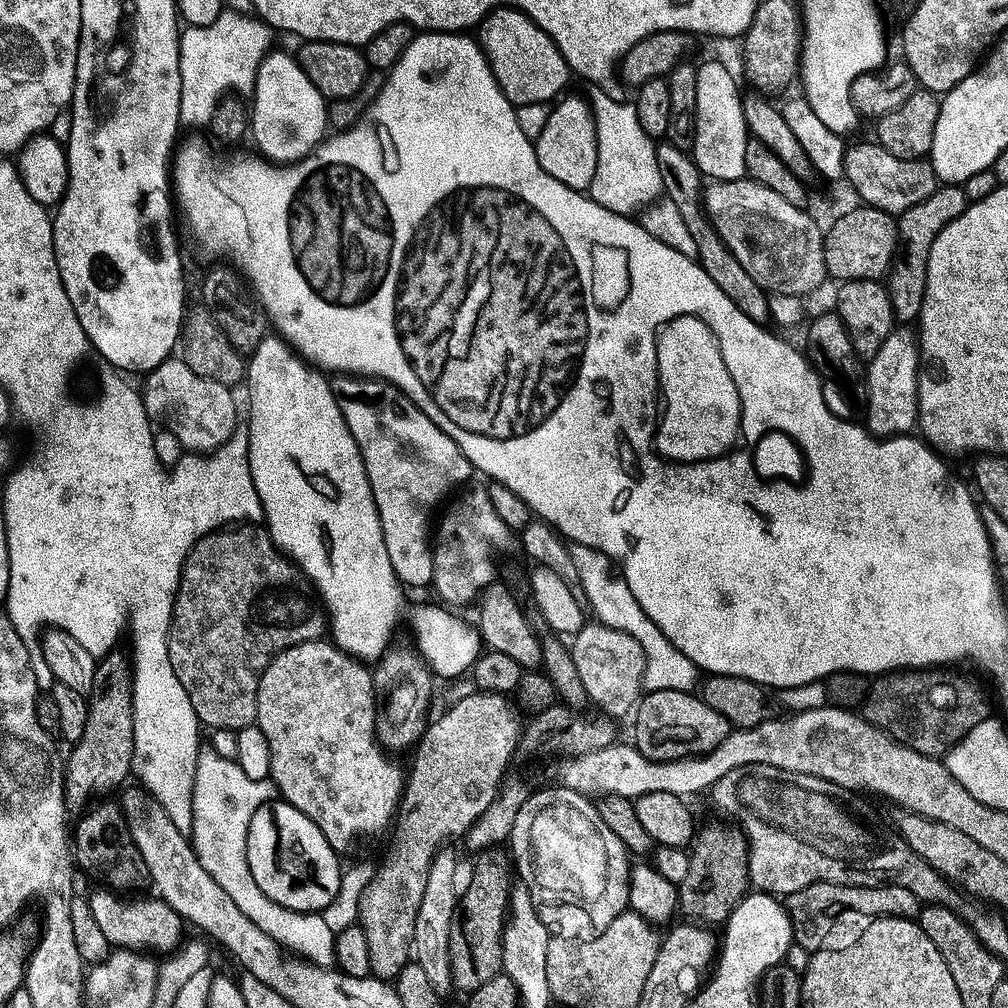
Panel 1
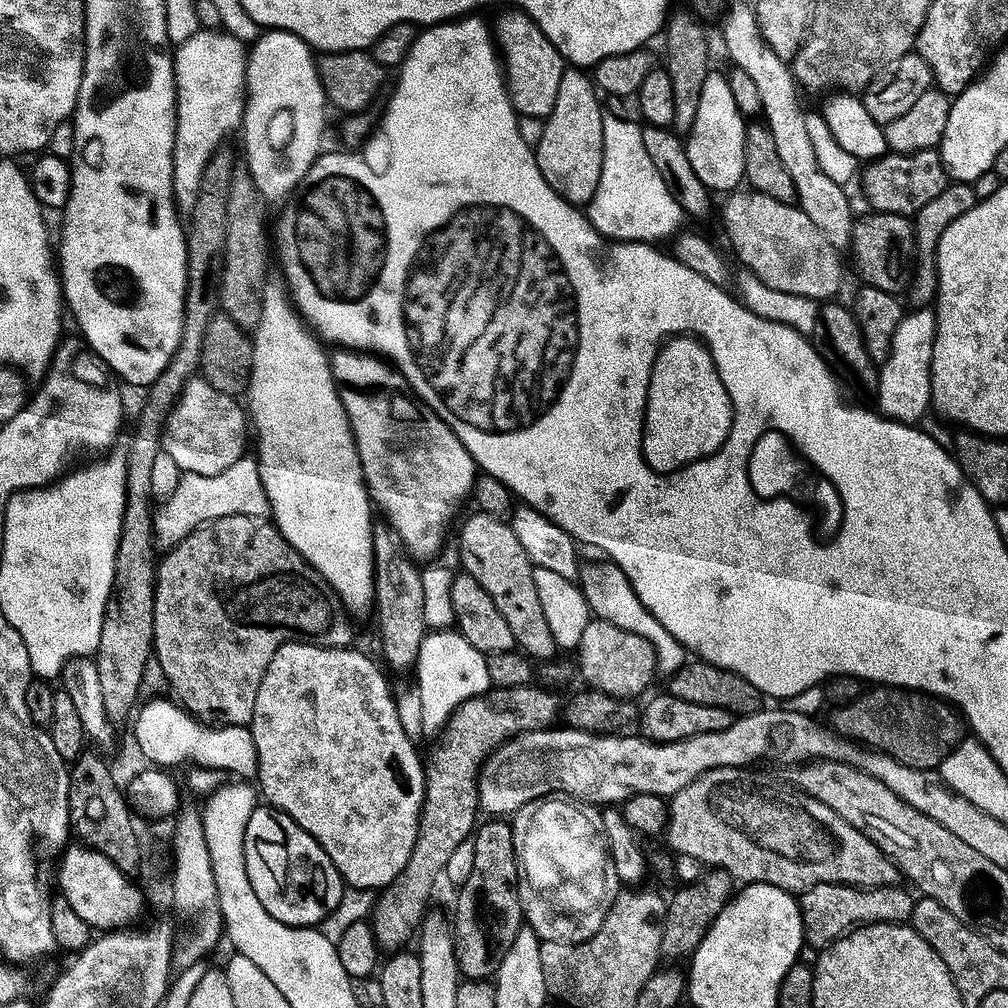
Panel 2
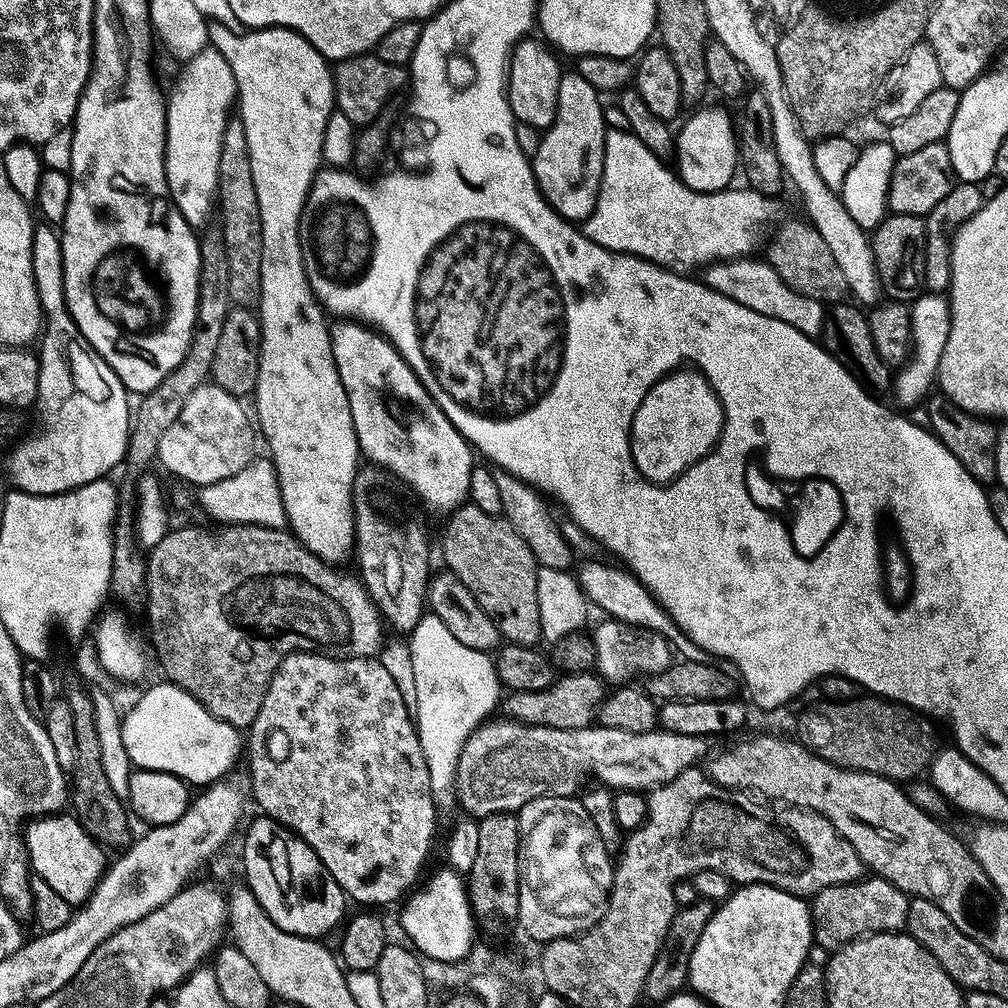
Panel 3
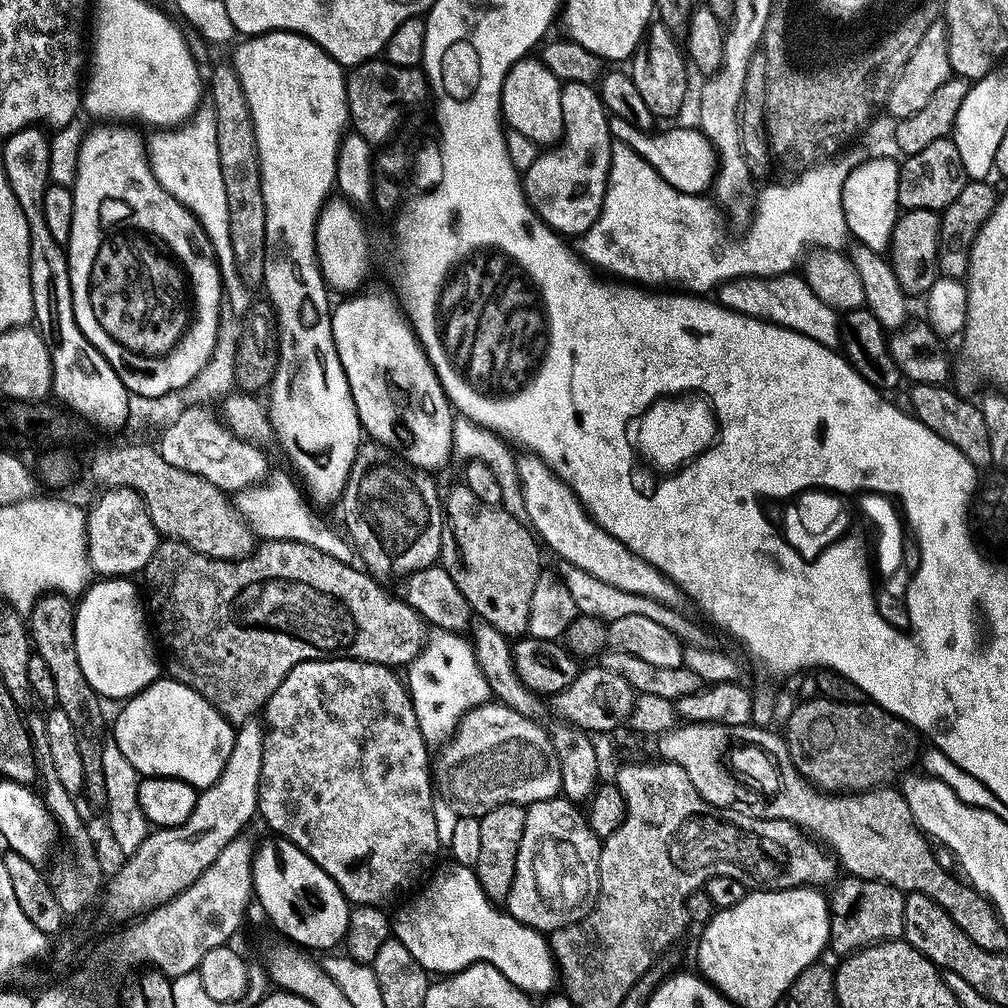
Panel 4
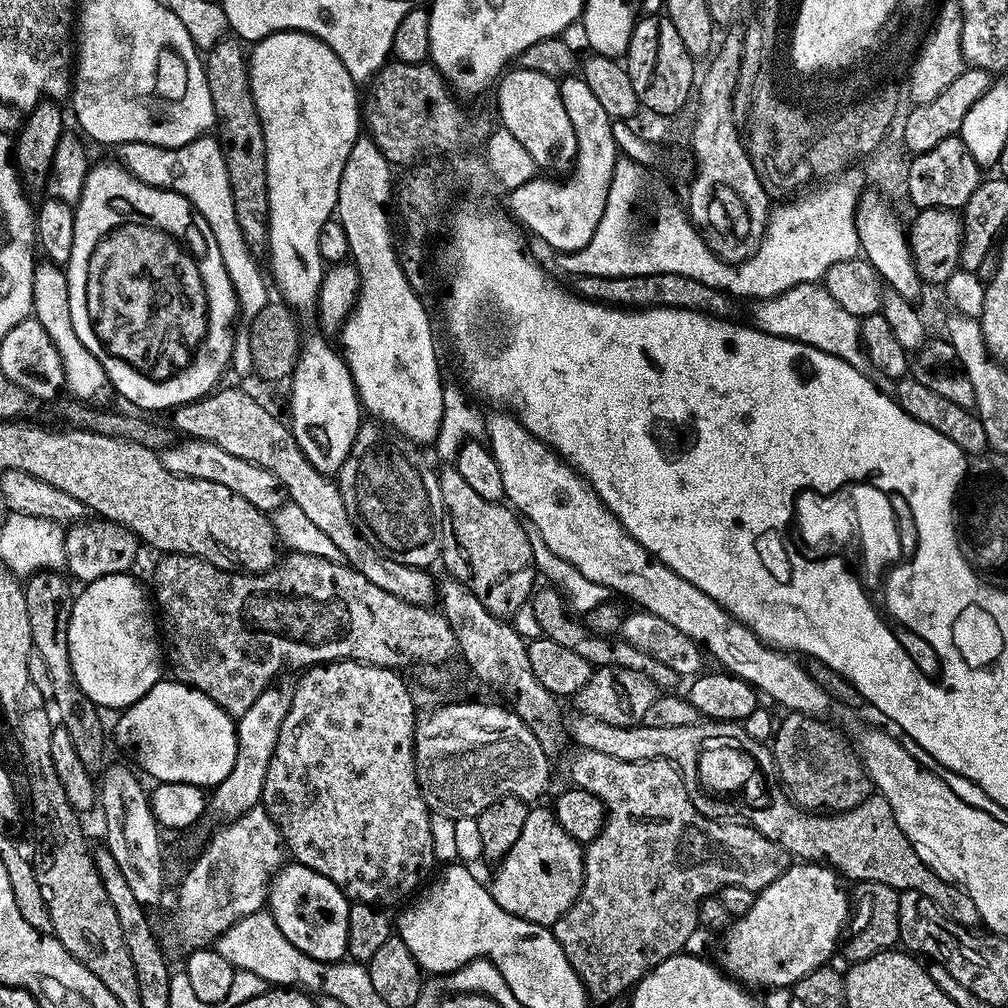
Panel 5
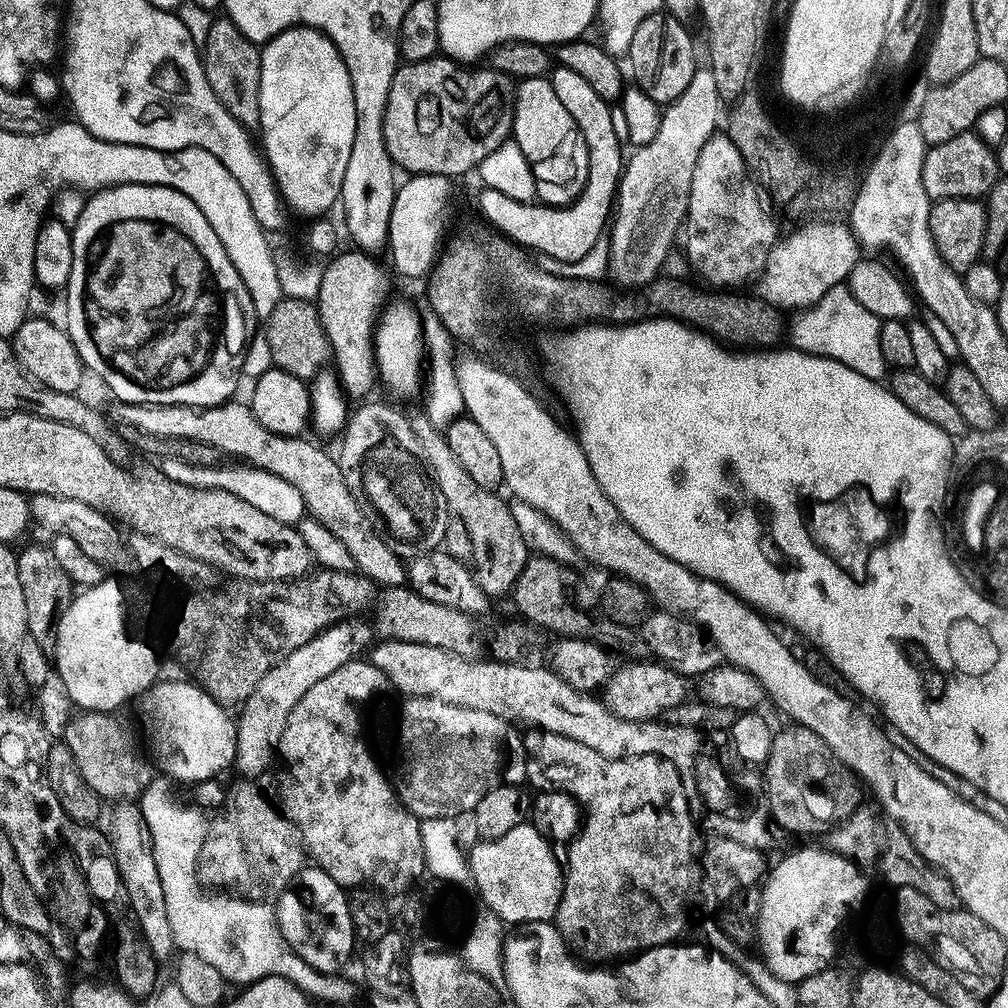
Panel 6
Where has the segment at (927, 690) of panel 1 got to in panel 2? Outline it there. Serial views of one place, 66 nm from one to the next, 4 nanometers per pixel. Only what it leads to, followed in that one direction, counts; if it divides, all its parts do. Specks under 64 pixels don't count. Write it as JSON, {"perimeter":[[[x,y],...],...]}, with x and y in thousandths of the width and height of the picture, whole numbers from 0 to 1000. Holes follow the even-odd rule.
{"perimeter":[[[866,682],[858,686],[857,689],[850,692],[846,698],[830,701],[828,706],[827,721],[834,730],[852,736],[862,743],[877,746],[891,756],[911,764],[932,763],[933,759],[958,734],[957,715],[939,697],[916,688],[906,688],[896,683]]]}

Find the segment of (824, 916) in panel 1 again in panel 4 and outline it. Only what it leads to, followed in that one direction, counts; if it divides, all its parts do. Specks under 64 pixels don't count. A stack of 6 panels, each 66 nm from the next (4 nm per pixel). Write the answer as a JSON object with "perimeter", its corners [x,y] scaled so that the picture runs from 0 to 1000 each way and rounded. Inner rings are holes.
{"perimeter":[[[848,871],[835,873],[824,882],[826,885],[823,885],[825,903],[823,940],[826,945],[829,943],[833,950],[840,950],[846,944],[854,944],[855,941],[865,940],[868,937],[882,937],[888,933],[897,933],[899,895],[901,894],[898,886],[870,873]]]}

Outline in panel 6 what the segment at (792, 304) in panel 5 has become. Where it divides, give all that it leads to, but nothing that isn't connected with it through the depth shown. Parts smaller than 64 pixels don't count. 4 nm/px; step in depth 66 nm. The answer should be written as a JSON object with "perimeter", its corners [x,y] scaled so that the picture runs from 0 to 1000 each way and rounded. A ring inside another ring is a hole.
{"perimeter":[[[834,284],[823,288],[823,292],[819,292],[813,301],[797,307],[791,313],[794,314],[784,321],[785,344],[789,348],[826,357],[847,367],[847,371],[855,371],[855,375],[870,379],[882,372],[883,366],[876,355],[873,334],[875,319],[863,312],[863,308],[859,308],[851,296],[847,296],[844,285]]]}

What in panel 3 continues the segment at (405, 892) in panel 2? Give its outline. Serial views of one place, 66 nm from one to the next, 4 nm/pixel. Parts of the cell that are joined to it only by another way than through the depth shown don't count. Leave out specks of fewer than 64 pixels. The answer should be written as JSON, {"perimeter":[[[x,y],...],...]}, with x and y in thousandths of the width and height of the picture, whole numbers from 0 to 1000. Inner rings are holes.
{"perimeter":[[[582,667],[576,671],[561,670],[537,687],[510,687],[499,695],[498,706],[513,718],[525,718],[531,722],[572,726],[592,717],[595,702],[601,693],[601,679],[594,670]]]}

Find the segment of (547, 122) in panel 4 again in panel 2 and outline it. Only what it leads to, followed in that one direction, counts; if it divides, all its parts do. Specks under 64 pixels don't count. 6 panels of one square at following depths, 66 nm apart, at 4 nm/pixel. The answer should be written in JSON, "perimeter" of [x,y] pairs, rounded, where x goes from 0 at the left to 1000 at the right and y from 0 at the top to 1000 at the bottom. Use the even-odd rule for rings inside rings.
{"perimeter":[[[507,11],[498,13],[492,24],[490,20],[490,43],[498,61],[498,74],[504,96],[513,116],[525,115],[541,120],[554,101],[554,89],[558,85],[562,61],[550,42],[538,34],[538,30],[521,12]]]}

